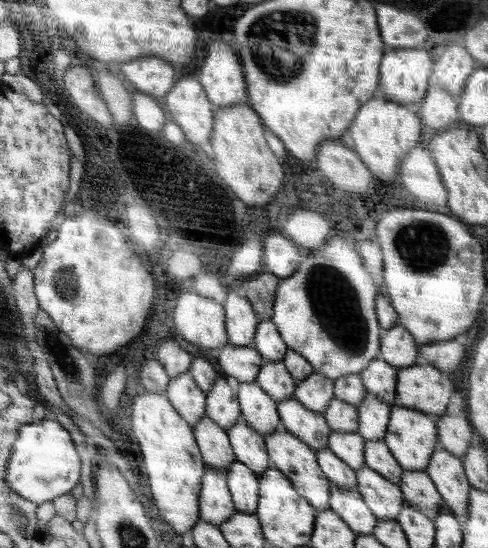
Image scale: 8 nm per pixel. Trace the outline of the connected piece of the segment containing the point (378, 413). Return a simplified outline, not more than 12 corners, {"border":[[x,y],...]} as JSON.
{"border":[[367,393],[357,407],[358,434],[381,441],[391,406]]}

